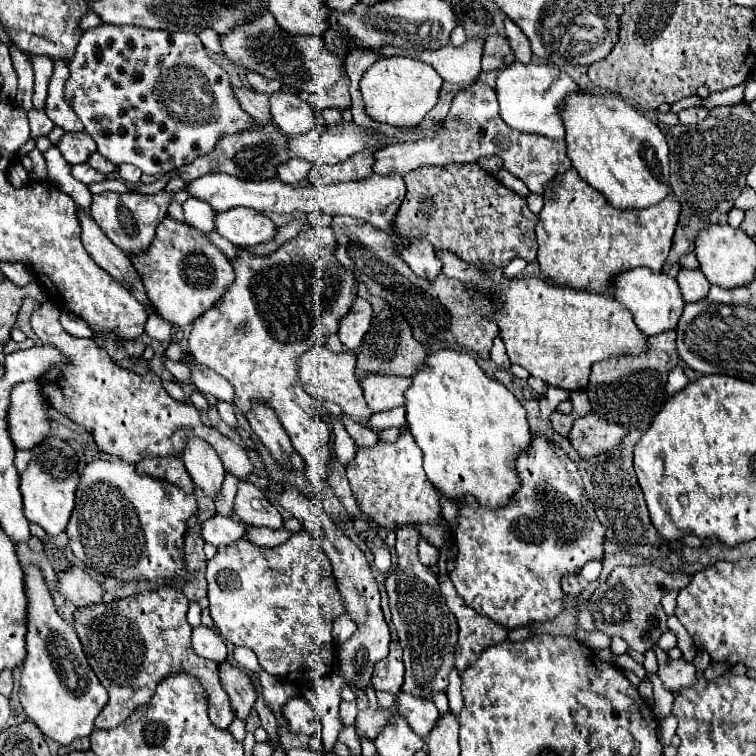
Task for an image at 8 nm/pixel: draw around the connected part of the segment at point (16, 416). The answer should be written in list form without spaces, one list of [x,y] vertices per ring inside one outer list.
[[[22,382],[12,388],[8,410],[10,437],[16,449],[32,449],[50,435],[50,405],[40,383]]]

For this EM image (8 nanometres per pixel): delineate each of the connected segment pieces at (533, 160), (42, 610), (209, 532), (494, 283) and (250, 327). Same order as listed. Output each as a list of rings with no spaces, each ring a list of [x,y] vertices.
[[[474,81],[470,87],[460,89],[456,93],[452,107],[444,119],[444,125],[438,129],[434,139],[420,139],[420,141],[388,145],[380,149],[374,155],[376,157],[374,173],[406,175],[408,171],[414,171],[418,167],[428,167],[428,165],[444,167],[450,163],[474,163],[482,157],[492,157],[492,155],[500,157],[504,163],[504,169],[508,169],[512,175],[522,179],[526,187],[530,189],[530,193],[536,193],[536,195],[542,193],[544,185],[552,177],[572,167],[564,141],[554,141],[548,137],[508,129],[508,125],[504,125],[504,119],[498,113],[496,91],[482,81]]]
[[[28,567],[24,583],[28,595],[28,653],[20,677],[20,703],[28,719],[32,719],[46,737],[60,745],[70,745],[74,739],[92,733],[94,719],[104,709],[108,693],[90,669],[76,631],[56,613],[40,569]]]
[[[214,515],[208,521],[202,523],[202,537],[206,543],[212,545],[230,545],[238,541],[244,535],[244,527],[230,517],[224,515]]]
[[[436,251],[436,257],[440,257],[442,273],[446,277],[474,285],[490,299],[494,293],[502,295],[504,311],[496,313],[494,307],[490,317],[502,331],[500,337],[504,339],[510,363],[524,367],[530,375],[546,381],[548,385],[566,391],[582,391],[588,385],[590,367],[594,363],[648,351],[648,339],[640,329],[636,329],[632,313],[608,295],[558,287],[536,277],[508,281],[502,277],[502,269],[474,267],[450,251]]]
[[[308,227],[270,255],[254,255],[244,247],[236,247],[236,259],[232,259],[232,267],[236,273],[234,283],[214,307],[210,307],[202,317],[194,321],[194,329],[188,337],[190,357],[234,385],[236,407],[240,411],[250,411],[254,401],[262,401],[276,411],[282,427],[290,435],[296,453],[306,461],[306,477],[314,489],[318,489],[318,485],[328,479],[326,465],[330,461],[330,423],[320,423],[318,405],[300,385],[296,361],[300,359],[300,353],[312,349],[312,345],[316,343],[326,343],[326,339],[336,333],[340,317],[348,315],[348,309],[358,295],[356,275],[348,273],[348,269],[344,269],[336,261],[334,251],[336,237],[330,227]]]

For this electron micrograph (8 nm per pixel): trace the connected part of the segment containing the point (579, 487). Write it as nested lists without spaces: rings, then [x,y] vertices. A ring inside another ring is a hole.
[[[532,437],[530,451],[526,455],[520,455],[516,471],[522,481],[522,487],[508,507],[488,511],[476,505],[472,497],[466,497],[466,503],[460,505],[458,529],[454,533],[454,541],[458,545],[458,559],[456,569],[450,573],[458,595],[470,609],[490,617],[492,621],[508,629],[554,619],[562,611],[562,575],[576,573],[586,561],[602,559],[602,543],[606,537],[606,529],[598,521],[594,505],[584,495],[582,477],[576,465],[558,445],[548,443],[542,437]]]

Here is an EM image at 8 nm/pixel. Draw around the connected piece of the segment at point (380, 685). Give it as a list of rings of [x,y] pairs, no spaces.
[[[392,641],[390,643],[390,655],[384,661],[376,663],[376,667],[374,667],[372,685],[374,685],[374,689],[398,695],[400,687],[402,687],[402,681],[404,681],[402,677],[404,677],[402,649],[400,649],[398,641]]]

